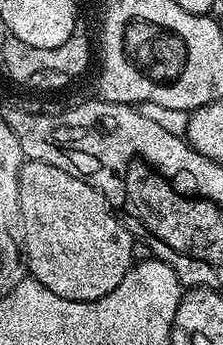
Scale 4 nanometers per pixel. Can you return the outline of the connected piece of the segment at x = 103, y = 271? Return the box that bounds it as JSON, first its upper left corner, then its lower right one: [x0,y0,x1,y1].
[19,160,134,301]

